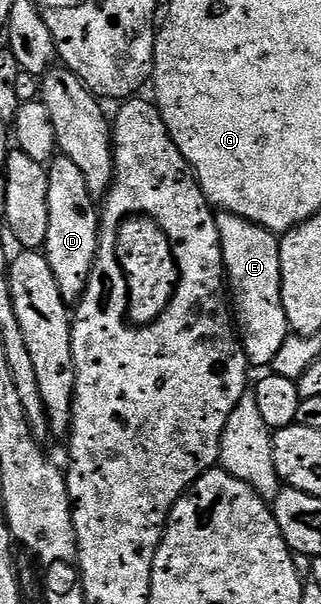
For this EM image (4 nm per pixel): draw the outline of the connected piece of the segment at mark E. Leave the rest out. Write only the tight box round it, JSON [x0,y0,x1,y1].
[216,211,291,367]

